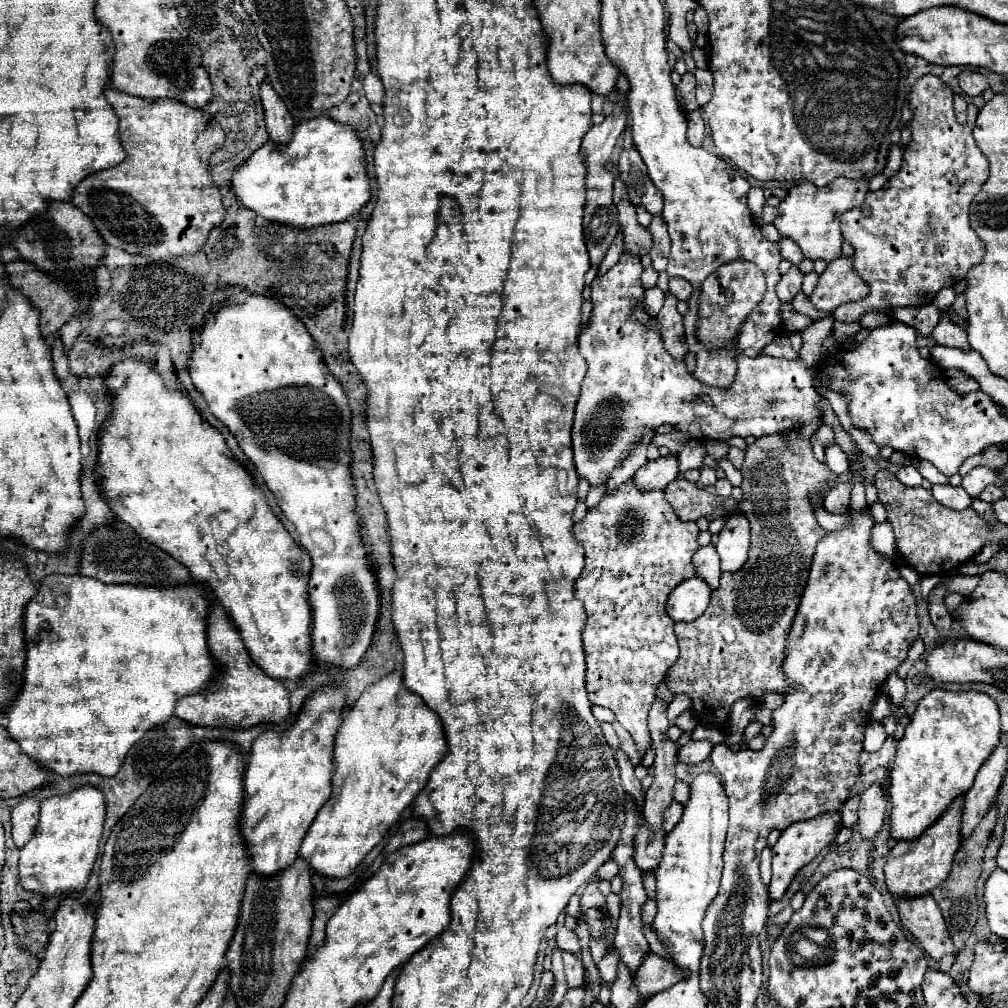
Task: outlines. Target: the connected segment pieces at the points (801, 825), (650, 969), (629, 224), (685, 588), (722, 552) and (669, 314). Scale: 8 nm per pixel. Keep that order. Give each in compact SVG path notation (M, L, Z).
M834 813L834 815L818 815L814 819L804 819L804 821L798 821L794 825L790 825L778 839L778 843L772 847L772 881L768 885L768 891L770 891L770 899L780 899L790 881L794 879L796 871L802 869L804 865L808 865L824 847L828 847L834 839L836 839L836 831L838 831L838 825L840 825L840 815Z
M652 951L642 959L640 967L632 973L634 985L638 987L640 993L658 993L670 989L674 983L678 983L684 977L686 971L678 969L674 963Z
M620 177L614 179L614 203L618 207L618 219L624 233L624 249L634 255L644 255L646 247L652 247L652 233L636 221L636 207L628 199L626 185Z
M692 577L682 581L674 591L668 595L666 613L670 613L672 621L694 621L698 619L710 601L710 587L704 579Z
M734 511L724 515L724 529L718 533L718 555L722 571L738 571L748 557L750 525L744 513Z
M666 291L664 307L660 309L656 319L658 319L658 327L662 333L666 351L670 351L670 355L676 359L684 359L688 345L686 345L686 337L684 337L682 315L676 311L676 303L678 303L678 299L674 299L674 295L670 295L670 291Z

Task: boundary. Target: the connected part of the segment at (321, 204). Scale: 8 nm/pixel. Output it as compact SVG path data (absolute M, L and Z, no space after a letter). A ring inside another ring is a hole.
M328 117L296 123L292 141L286 145L274 141L260 145L234 169L230 187L246 209L268 221L300 229L346 221L370 199L360 139Z

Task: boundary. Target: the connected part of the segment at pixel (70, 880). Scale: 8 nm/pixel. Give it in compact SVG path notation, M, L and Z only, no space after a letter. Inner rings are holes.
M80 785L66 795L54 795L44 799L36 833L20 849L18 873L22 887L28 891L36 891L44 897L50 897L56 891L62 891L62 895L82 891L88 883L90 871L98 855L104 815L106 799L94 785Z

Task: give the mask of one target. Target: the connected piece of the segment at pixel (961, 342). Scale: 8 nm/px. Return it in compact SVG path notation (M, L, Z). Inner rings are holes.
M942 311L942 313L940 313L940 321L938 321L938 325L934 327L932 337L934 337L936 343L940 343L940 345L962 347L962 349L968 349L968 347L970 347L968 341L966 341L964 329L950 319L948 311Z

